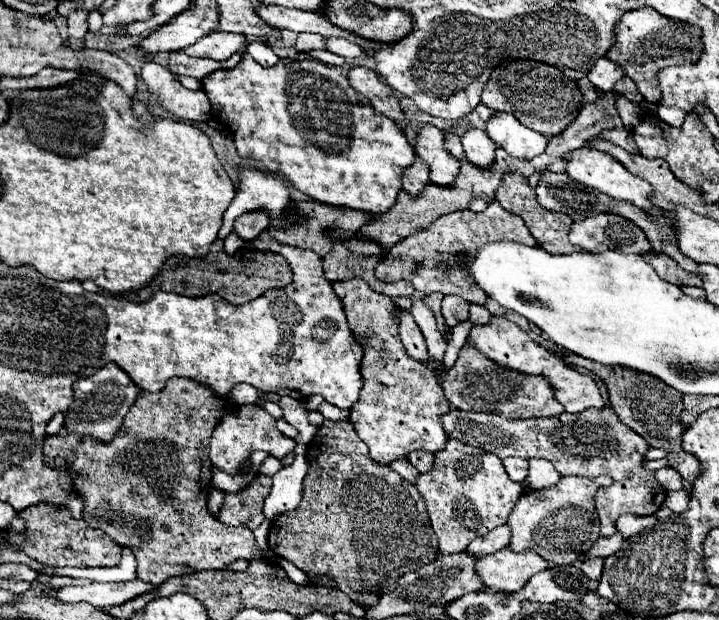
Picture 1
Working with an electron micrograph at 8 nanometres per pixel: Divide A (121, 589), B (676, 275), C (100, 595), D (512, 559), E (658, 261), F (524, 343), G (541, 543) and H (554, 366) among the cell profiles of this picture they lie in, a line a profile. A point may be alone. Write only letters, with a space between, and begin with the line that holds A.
A C
B E
D
F H
G

